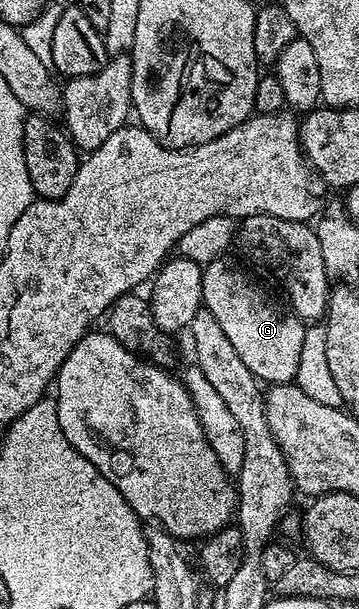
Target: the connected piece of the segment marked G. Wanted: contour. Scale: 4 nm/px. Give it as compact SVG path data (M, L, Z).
M217 260L207 263L203 267L204 279L202 280L202 306L218 320L222 332L226 332L230 344L238 351L242 364L250 368L250 372L264 384L277 382L292 382L298 372L298 360L302 360L302 344L304 343L305 323L297 314L292 313L287 305L279 306L276 302L268 302L268 294L247 274L236 266L231 266L228 260Z

